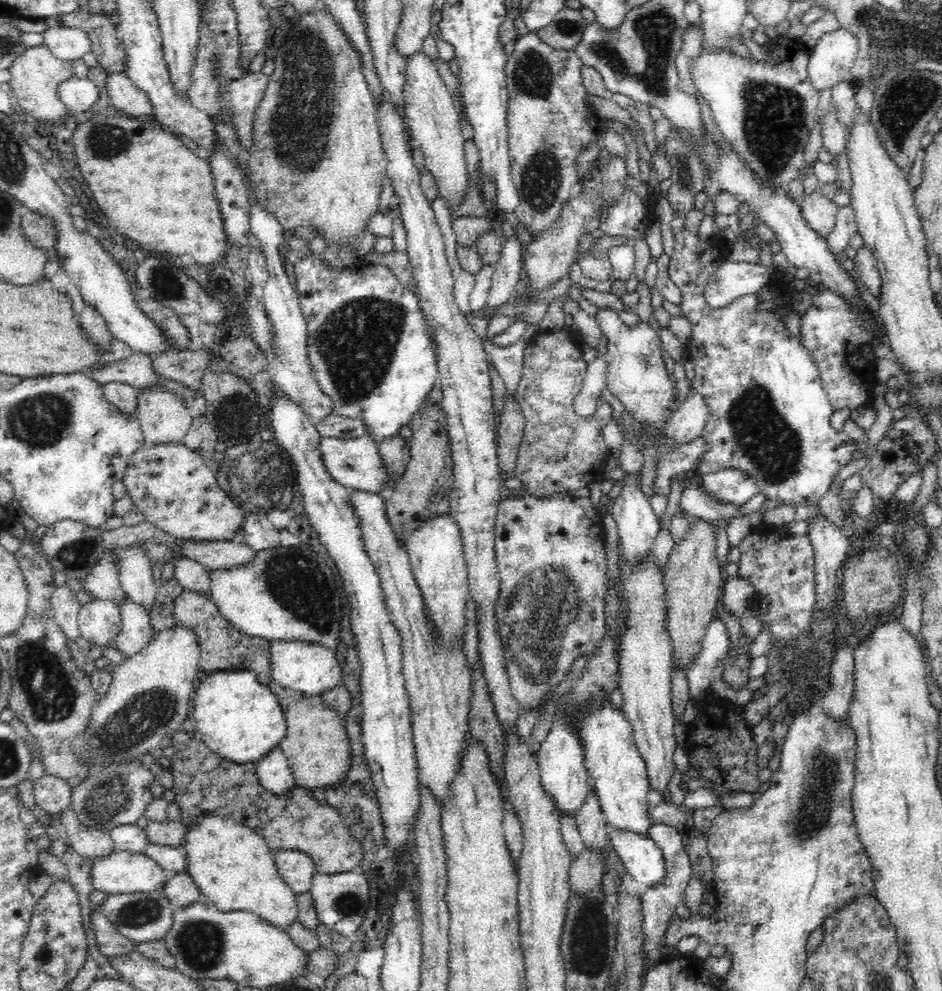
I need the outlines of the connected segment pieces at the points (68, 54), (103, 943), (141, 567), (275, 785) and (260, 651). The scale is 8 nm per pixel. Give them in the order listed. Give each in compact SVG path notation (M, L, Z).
M48 27L41 33L50 52L61 60L74 61L91 51L90 37L80 29Z
M99 907L91 912L91 925L100 952L108 958L135 950L137 942L120 934Z
M130 545L112 550L120 562L118 571L121 587L138 605L142 605L146 612L150 612L158 590L156 580L146 559L146 551L142 547Z
M279 747L272 748L268 756L256 763L256 768L260 784L264 790L272 792L272 795L289 795L294 790L296 782L292 768Z
M182 591L176 598L171 610L173 624L185 625L192 628L197 636L201 650L199 668L205 673L221 670L252 670L262 684L268 684L271 675L271 662L269 657L270 641L250 636L236 630L208 595L194 591Z

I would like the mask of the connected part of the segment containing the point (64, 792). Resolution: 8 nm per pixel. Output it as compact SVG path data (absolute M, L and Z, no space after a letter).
M45 775L34 781L33 794L36 805L52 816L71 806L72 790L64 780Z

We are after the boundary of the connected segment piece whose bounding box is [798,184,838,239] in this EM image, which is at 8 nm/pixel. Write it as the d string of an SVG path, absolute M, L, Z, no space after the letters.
M820 184L813 193L804 194L798 203L807 225L826 239L834 230L838 205L821 193Z

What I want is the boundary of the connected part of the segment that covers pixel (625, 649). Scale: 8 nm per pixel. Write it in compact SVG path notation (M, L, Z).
M654 556L648 564L638 566L634 572L622 562L622 584L628 604L628 630L621 636L622 652L619 654L619 689L623 698L623 711L633 728L633 738L642 759L646 762L650 789L661 792L664 803L673 803L669 785L675 772L673 762L677 742L670 701L670 674L673 670L673 649L666 630L665 584L662 572L654 564Z

